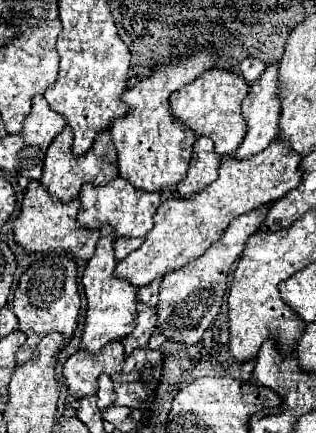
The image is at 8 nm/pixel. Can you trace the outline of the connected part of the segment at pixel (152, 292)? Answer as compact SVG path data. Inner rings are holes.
M156 278L156 280L150 282L148 286L140 288L140 290L138 290L138 298L140 298L144 304L148 304L148 306L156 306L156 304L158 304L158 288L160 288L160 282L162 282L162 278Z

